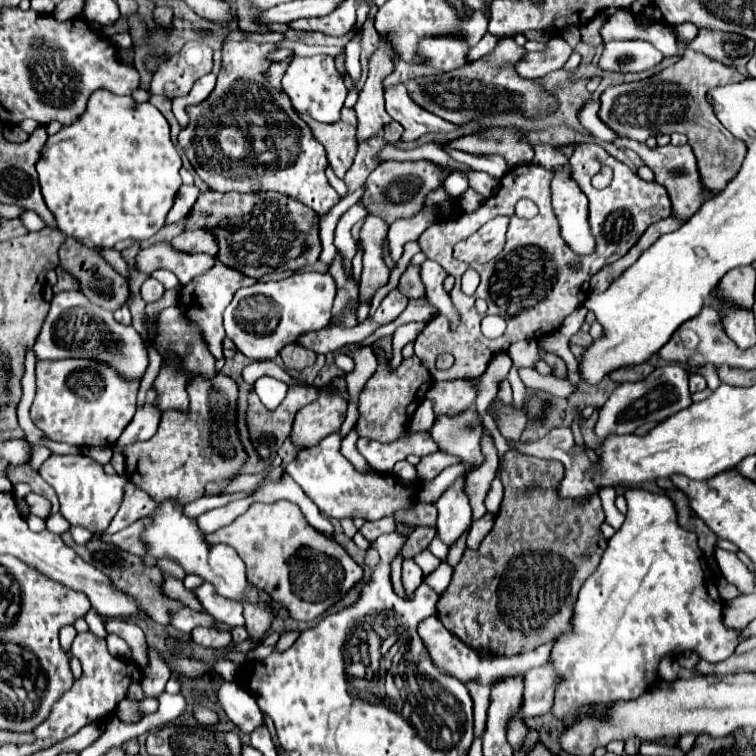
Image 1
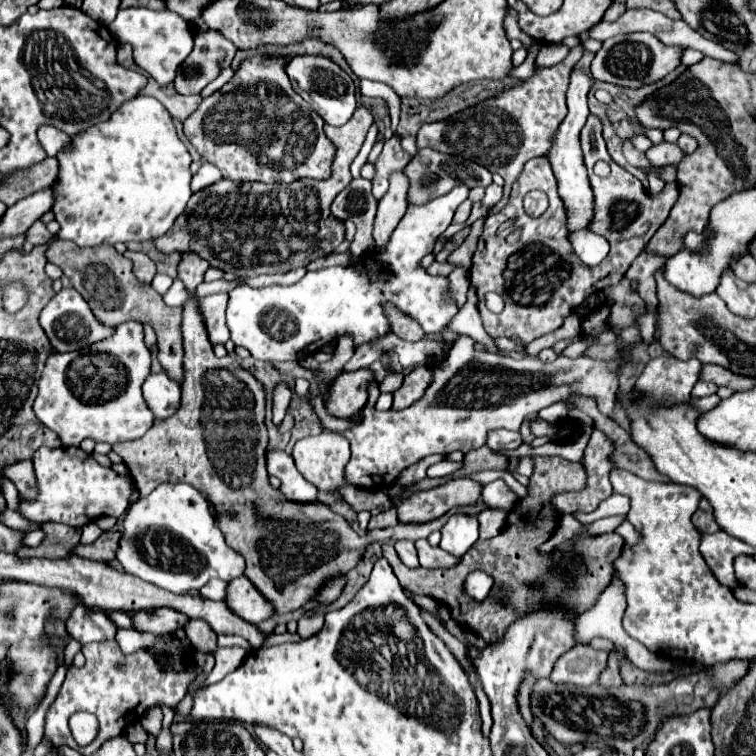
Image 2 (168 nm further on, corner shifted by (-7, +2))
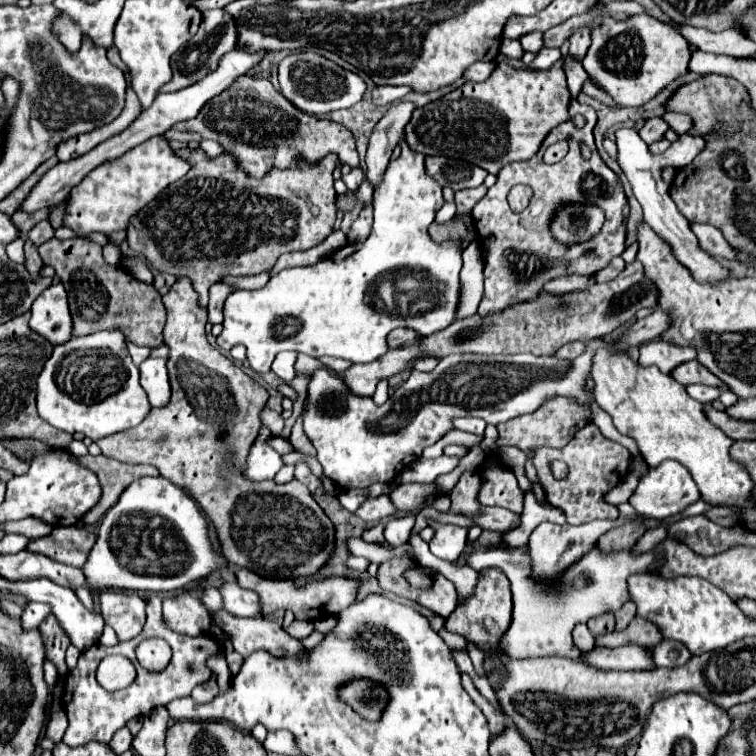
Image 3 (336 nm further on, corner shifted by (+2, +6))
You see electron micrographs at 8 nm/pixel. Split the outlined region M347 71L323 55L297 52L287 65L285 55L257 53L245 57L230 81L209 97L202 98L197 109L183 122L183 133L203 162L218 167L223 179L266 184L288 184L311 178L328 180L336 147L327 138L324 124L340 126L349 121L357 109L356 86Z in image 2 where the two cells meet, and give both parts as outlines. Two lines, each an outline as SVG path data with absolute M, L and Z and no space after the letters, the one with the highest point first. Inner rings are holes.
M297 52L286 65L292 88L324 119L324 124L340 126L349 121L357 109L356 86L347 71L323 55L302 55Z
M257 53L257 55L245 57L238 69L234 70L231 80L224 83L218 91L209 95L209 97L202 98L201 104L197 106L197 109L184 120L183 133L185 137L191 142L195 150L197 150L203 162L211 163L215 167L218 167L223 179L235 181L236 183L261 182L266 184L288 184L306 178L313 180L330 179L332 171L331 163L334 161L334 155L336 155L336 147L323 131L324 119L314 111L311 105L309 105L309 102L306 102L299 93L293 90L286 73L286 65L287 57L285 55L264 55L263 53Z

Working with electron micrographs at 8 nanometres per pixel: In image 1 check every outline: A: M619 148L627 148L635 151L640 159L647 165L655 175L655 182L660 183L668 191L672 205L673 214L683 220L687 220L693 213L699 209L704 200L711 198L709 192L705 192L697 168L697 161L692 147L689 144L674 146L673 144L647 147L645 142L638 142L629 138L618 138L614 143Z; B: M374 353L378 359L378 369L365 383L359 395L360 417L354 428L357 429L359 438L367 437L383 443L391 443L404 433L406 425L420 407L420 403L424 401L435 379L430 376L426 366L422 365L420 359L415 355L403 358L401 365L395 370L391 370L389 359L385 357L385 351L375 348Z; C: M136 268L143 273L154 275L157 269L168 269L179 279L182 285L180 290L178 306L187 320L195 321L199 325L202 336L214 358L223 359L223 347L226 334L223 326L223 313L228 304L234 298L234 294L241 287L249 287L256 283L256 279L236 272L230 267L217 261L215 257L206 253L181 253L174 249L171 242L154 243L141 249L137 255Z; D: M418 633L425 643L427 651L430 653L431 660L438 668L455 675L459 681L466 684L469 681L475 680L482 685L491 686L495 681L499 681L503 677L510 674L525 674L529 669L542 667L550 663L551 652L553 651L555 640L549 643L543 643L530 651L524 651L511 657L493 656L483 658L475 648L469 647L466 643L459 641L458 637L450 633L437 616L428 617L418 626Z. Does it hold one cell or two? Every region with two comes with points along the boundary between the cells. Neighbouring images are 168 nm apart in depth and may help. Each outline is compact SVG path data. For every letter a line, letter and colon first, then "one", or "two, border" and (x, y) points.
A: one
B: one
C: two, border (216, 259), (213, 265), (205, 272), (182, 286)
D: one

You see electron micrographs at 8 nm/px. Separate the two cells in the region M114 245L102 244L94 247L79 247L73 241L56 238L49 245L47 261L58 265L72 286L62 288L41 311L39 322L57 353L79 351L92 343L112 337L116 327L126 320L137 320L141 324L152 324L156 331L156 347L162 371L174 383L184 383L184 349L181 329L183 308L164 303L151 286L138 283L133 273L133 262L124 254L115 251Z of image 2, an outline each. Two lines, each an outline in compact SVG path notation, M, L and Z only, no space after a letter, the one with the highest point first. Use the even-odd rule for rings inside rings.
M56 238L49 245L45 256L47 261L58 265L65 277L69 278L76 291L81 293L91 307L97 319L112 327L118 327L126 320L137 320L141 324L152 324L156 331L156 347L162 371L173 379L174 383L184 383L184 349L181 329L183 308L164 303L151 286L144 287L138 283L133 273L133 262L124 254L115 251L114 245L102 244L94 247L79 247L73 241Z
M73 286L62 288L52 297L51 301L41 311L39 322L47 334L50 347L57 353L79 351L92 343L98 343L103 339L112 337L116 331L116 327L97 319L85 298Z

